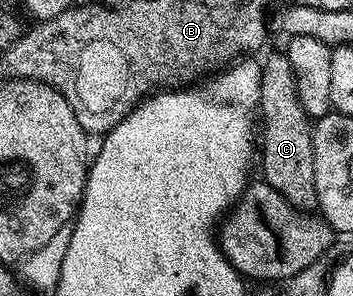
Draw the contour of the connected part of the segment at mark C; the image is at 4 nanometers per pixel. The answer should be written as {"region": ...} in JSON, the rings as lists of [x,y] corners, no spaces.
{"region":[[[285,51],[270,52],[261,63],[258,84],[258,107],[266,115],[266,126],[260,130],[261,179],[280,190],[296,208],[310,210],[317,205],[314,134],[311,117],[307,116],[296,88],[296,74]]]}

